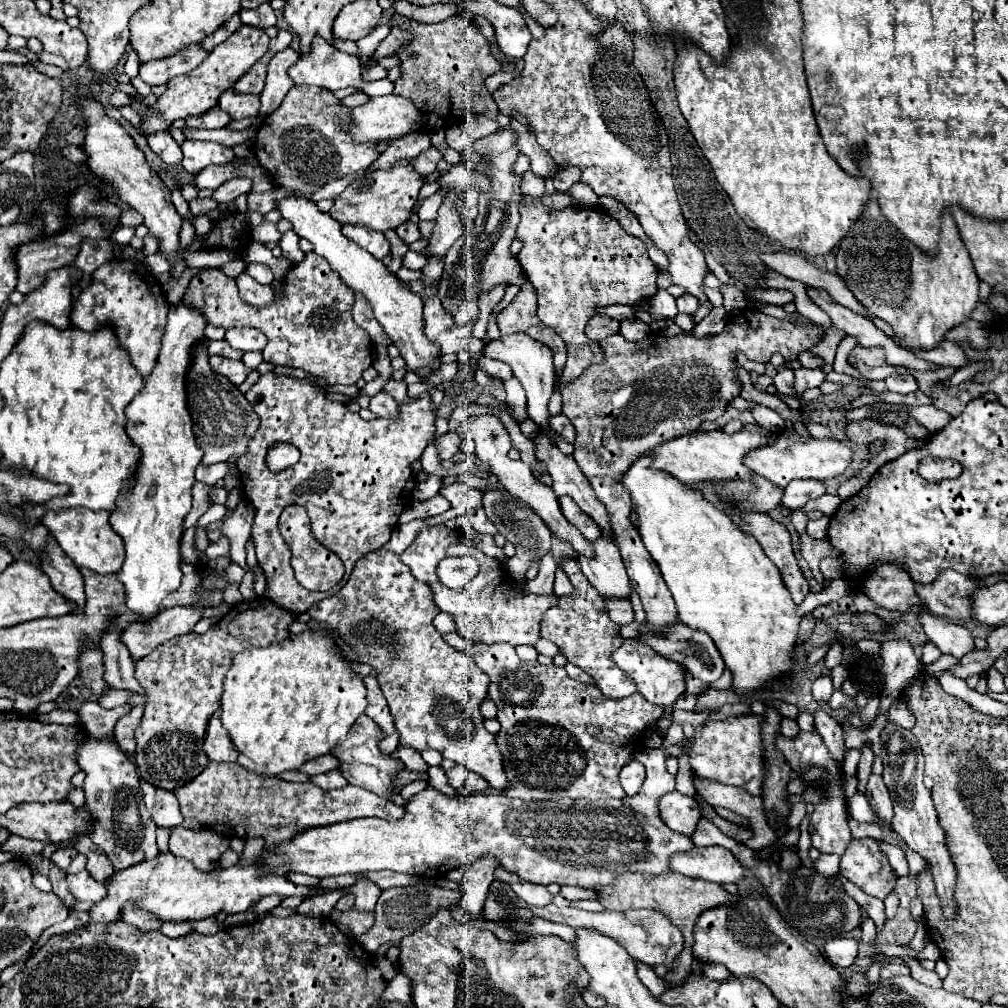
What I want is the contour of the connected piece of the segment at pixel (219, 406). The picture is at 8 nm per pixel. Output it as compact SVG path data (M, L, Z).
M199 346L195 350L193 364L187 374L187 406L195 424L195 438L199 448L205 452L203 464L217 464L225 462L229 456L245 452L245 446L253 438L253 432L257 432L257 414L253 412L251 404L245 400L245 396L237 390L237 386L229 384L223 376L217 376L207 362L209 354L205 346Z

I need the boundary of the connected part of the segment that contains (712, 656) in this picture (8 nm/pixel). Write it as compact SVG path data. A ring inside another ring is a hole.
M677 624L669 636L653 636L647 626L643 626L639 640L649 644L661 656L679 662L687 672L707 684L715 682L723 674L723 660L717 646L705 632L693 632L685 624Z

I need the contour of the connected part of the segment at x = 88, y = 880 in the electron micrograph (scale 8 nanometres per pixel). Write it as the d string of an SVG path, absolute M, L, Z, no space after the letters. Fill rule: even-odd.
M83 870L79 874L69 874L67 876L69 882L69 890L77 900L91 900L91 902L99 902L107 896L107 890L101 882L93 880L93 876Z

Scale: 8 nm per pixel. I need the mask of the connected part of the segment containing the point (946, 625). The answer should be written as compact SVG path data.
M919 610L919 616L921 616L925 634L929 636L929 640L933 644L937 644L937 648L943 654L963 658L965 654L975 650L973 634L969 632L969 628L965 628L957 622L951 622L947 618L935 618L927 610Z

